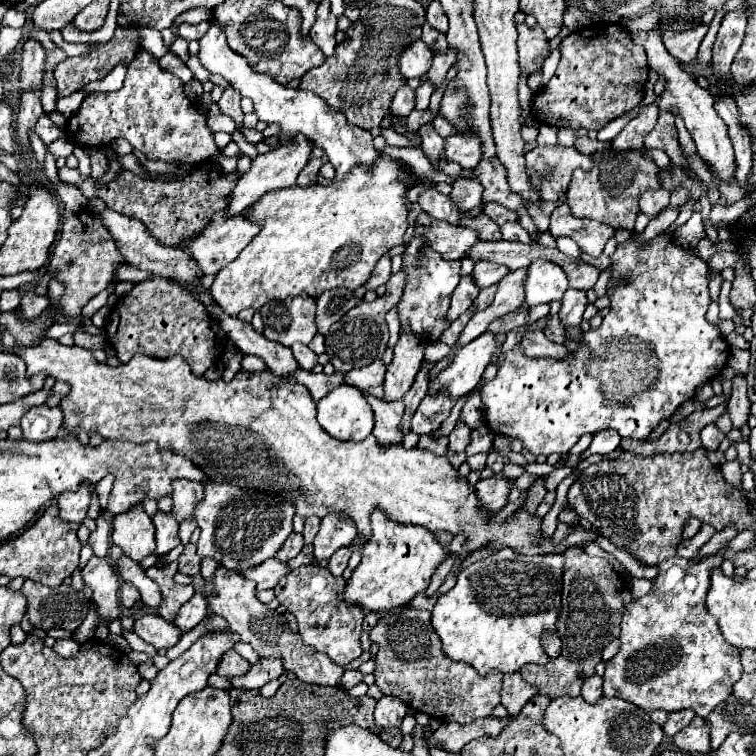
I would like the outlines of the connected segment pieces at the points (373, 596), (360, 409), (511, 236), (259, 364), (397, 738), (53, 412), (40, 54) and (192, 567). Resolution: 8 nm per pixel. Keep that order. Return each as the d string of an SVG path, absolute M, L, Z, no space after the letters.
M379 510L373 512L371 526L373 536L363 546L361 564L353 570L343 598L351 604L359 604L365 612L385 612L391 608L401 608L429 588L431 576L439 568L439 564L449 558L449 552L435 540L429 530L395 524Z
M339 386L317 402L317 420L325 432L339 440L363 440L373 430L373 410L361 390Z
M507 222L501 226L501 234L503 240L513 240L513 242L523 242L523 244L531 244L531 236L529 232L519 224L519 222Z
M245 356L243 358L243 370L247 370L247 372L263 372L267 368L265 368L265 362L261 358L257 358L257 356Z
M385 728L383 734L379 734L383 742L387 742L389 746L399 746L401 740L403 740L403 734L399 728Z
M35 406L21 420L23 438L29 442L53 440L57 438L61 426L63 426L63 412L59 406L57 408Z
M27 40L21 54L21 74L19 74L19 82L23 88L41 84L43 62L45 62L43 46L37 40Z
M187 544L183 554L179 556L179 572L181 574L189 574L195 576L199 574L199 564L197 564L197 552L195 552L195 544Z

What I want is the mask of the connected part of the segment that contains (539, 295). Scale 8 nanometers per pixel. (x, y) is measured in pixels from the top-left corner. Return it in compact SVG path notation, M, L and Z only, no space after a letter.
M535 260L529 266L525 282L525 302L529 306L561 300L565 290L567 290L567 276L561 266L547 260Z

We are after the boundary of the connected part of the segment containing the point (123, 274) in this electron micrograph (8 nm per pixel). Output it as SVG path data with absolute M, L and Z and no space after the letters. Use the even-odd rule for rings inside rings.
M123 264L123 266L117 270L117 280L119 280L119 282L127 280L127 282L137 284L137 282L149 278L149 276L151 276L149 272L143 272L143 270L139 270L139 268L135 268L135 266L129 266L129 264Z

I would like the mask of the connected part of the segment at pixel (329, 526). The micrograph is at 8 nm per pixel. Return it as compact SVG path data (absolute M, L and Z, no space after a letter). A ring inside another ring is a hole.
M335 514L325 516L321 520L321 528L313 542L315 560L317 562L329 560L335 550L339 550L343 546L351 546L355 536L357 536L357 530L355 530L353 520L349 520L345 516L335 516Z

